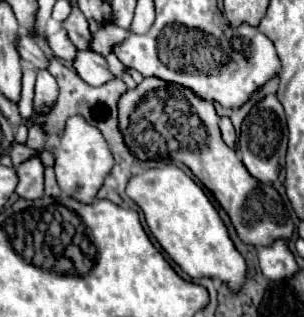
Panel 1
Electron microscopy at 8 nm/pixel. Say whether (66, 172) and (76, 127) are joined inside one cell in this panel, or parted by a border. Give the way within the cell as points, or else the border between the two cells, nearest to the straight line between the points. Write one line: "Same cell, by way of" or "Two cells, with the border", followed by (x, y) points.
Same cell, by way of (79, 150)

